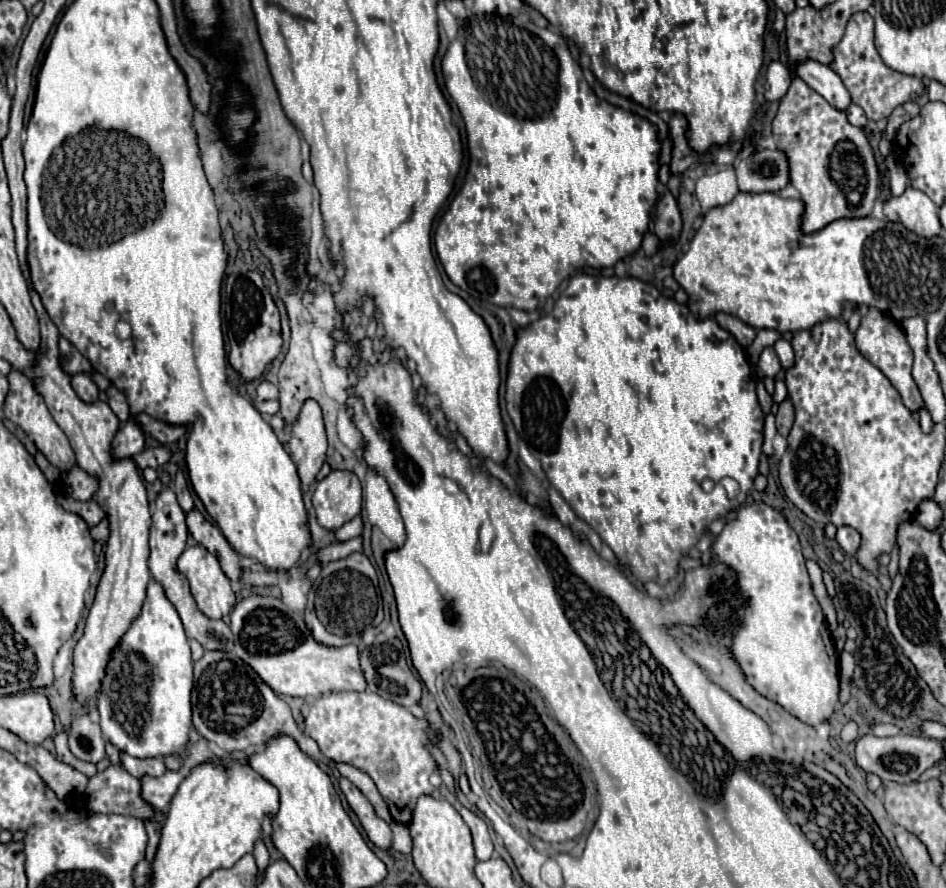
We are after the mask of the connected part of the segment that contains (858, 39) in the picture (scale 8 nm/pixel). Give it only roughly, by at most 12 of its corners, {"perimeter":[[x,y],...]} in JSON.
{"perimeter":[[868,12],[850,18],[830,68],[865,128],[886,128],[920,96],[920,78],[894,72],[874,46]]}

